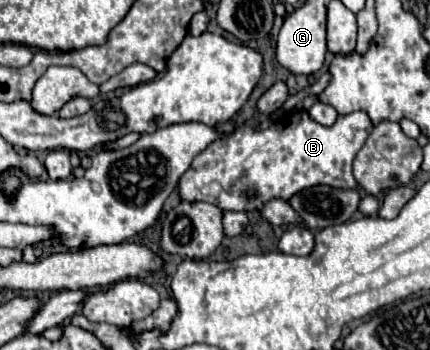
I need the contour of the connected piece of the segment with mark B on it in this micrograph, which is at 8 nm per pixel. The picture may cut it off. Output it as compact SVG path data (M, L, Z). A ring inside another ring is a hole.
M306 110L294 112L284 126L270 126L256 130L242 126L232 136L212 142L200 152L188 172L178 180L178 196L186 202L210 202L220 210L232 212L254 212L262 210L274 198L290 200L300 190L328 184L334 188L356 188L352 176L352 162L358 150L364 146L372 130L370 118L362 112L338 116L334 126L316 124Z

